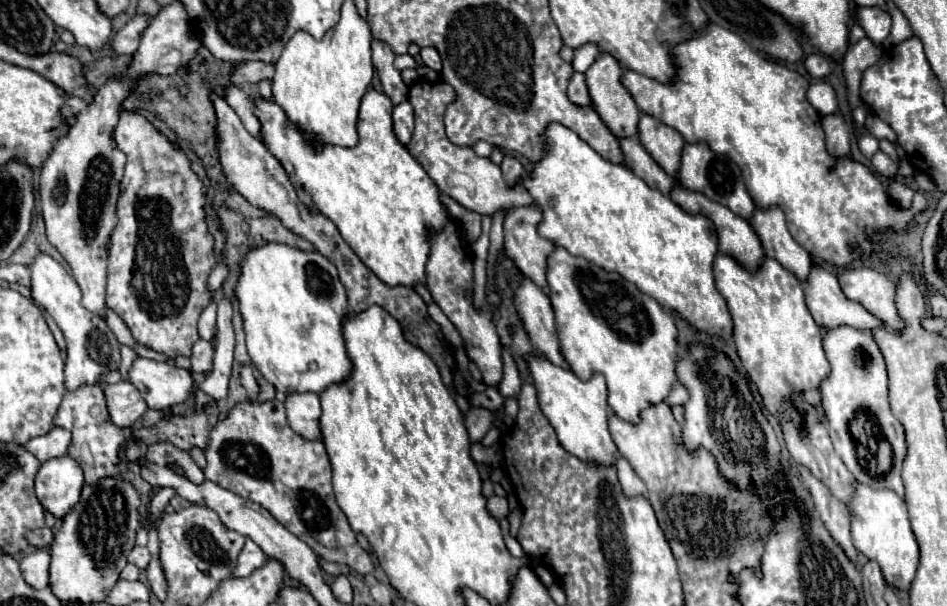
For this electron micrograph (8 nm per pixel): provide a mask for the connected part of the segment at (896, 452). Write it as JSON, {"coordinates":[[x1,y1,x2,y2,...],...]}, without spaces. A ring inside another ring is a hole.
{"coordinates":[[835,327,833,331,825,333,823,349,825,349,827,359,831,363,831,375,825,379,825,383,821,383,821,397,823,397,823,409,829,417,829,435,831,435,831,441,833,441,837,455,843,459,843,463,847,465,847,469,853,473,853,477,859,483,869,485,873,489,891,489,899,497,905,497,905,489,903,489,903,481,901,481,901,465,907,457,905,429,889,407,887,367,885,367,885,359,881,355,879,345,875,343,873,335,869,335,869,331,857,331,857,329,851,329,851,327],[859,409,865,409,865,411,869,411,877,417,885,439,893,447,893,467,891,467,891,471,887,475,881,475,881,477,873,475,873,481,865,481,865,471,861,469,861,465,857,461,855,439,849,433,851,417,855,417,855,413]]}

